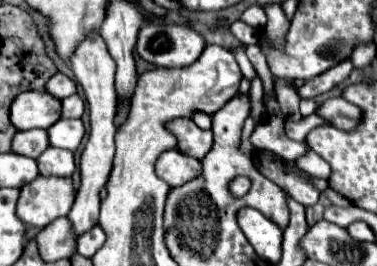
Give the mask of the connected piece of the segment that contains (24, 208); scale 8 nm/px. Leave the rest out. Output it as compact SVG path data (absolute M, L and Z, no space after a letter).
M37 177L19 189L17 215L25 225L43 229L53 219L67 215L75 201L75 189L67 177Z

